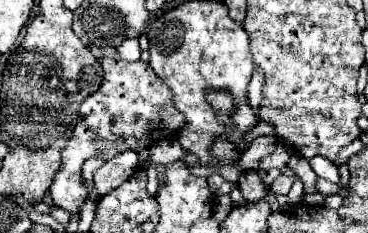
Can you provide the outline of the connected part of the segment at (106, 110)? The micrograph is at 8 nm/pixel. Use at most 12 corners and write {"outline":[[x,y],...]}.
{"outline":[[90,46],[104,78],[80,104],[54,206],[80,212],[82,164],[140,152],[184,114],[140,60]]}

